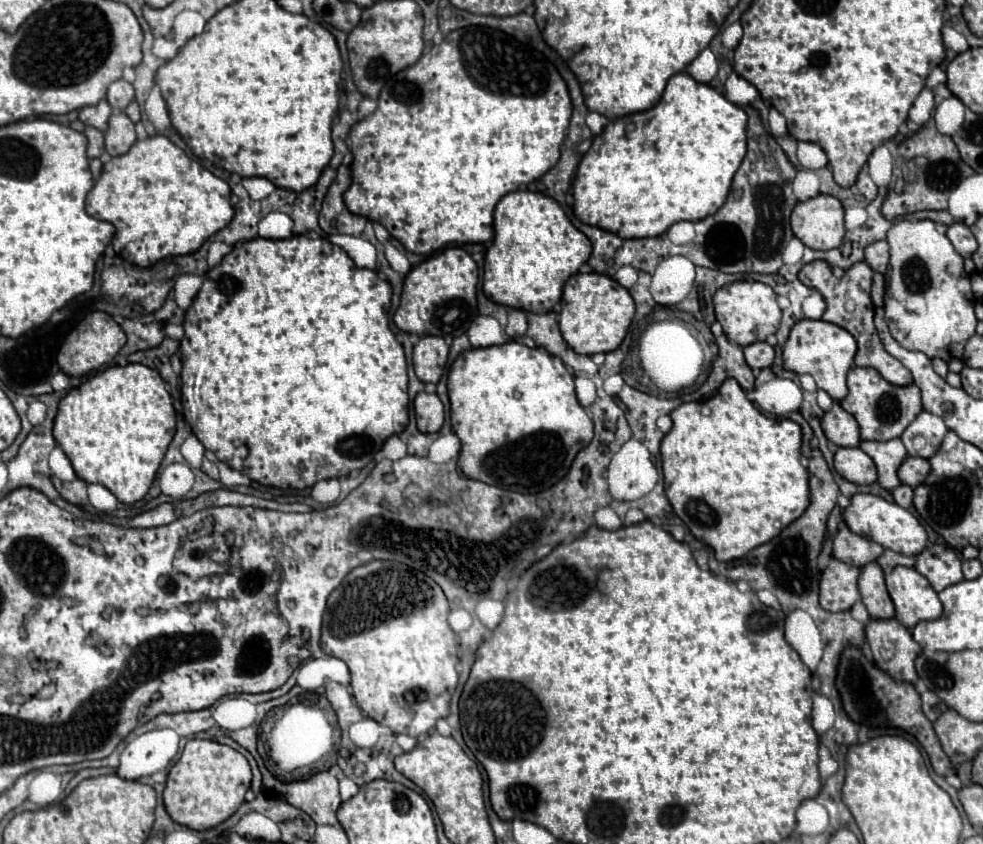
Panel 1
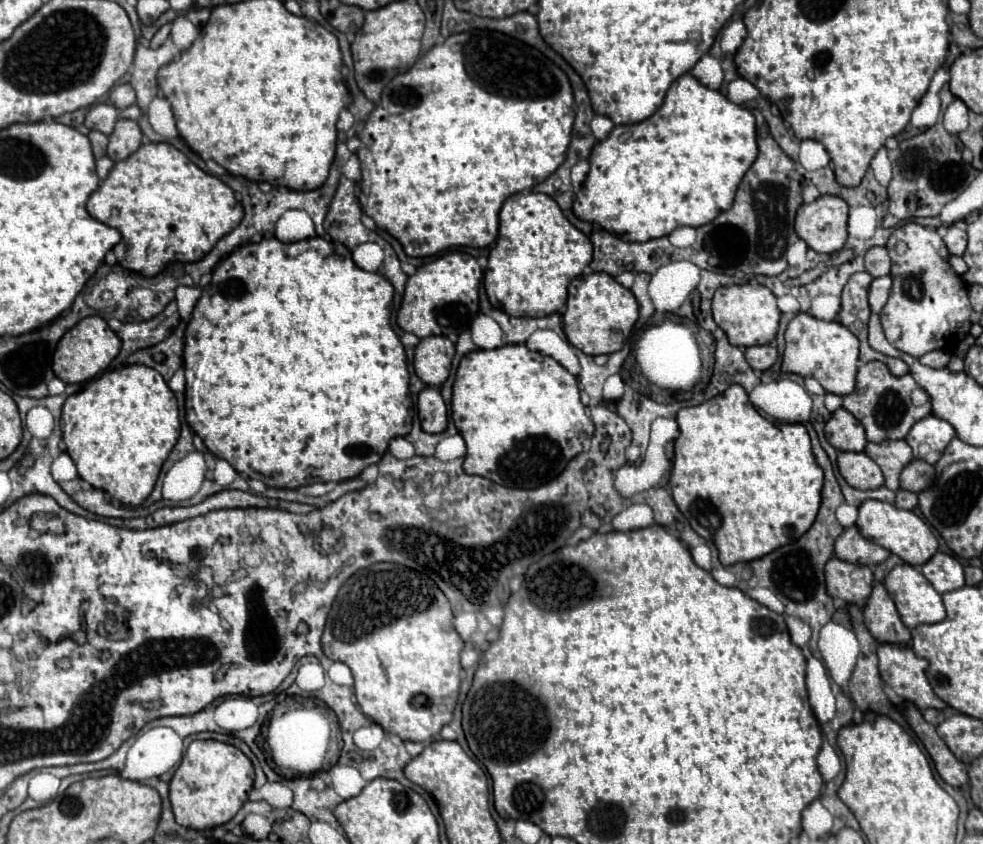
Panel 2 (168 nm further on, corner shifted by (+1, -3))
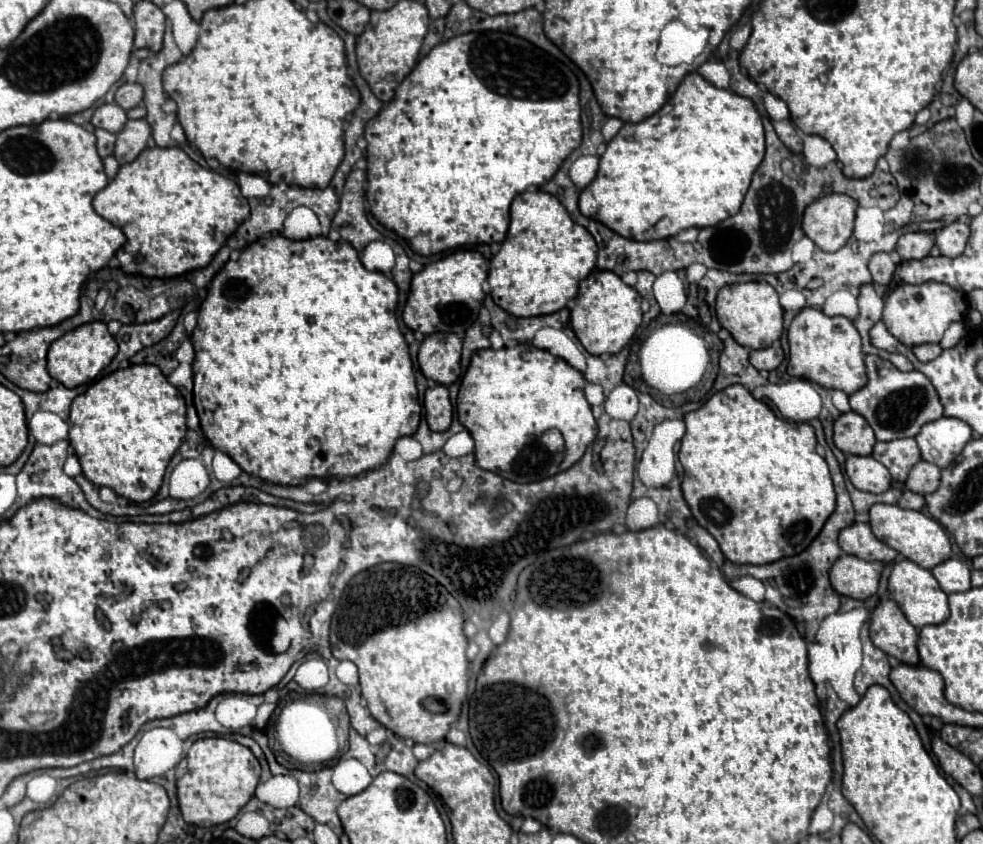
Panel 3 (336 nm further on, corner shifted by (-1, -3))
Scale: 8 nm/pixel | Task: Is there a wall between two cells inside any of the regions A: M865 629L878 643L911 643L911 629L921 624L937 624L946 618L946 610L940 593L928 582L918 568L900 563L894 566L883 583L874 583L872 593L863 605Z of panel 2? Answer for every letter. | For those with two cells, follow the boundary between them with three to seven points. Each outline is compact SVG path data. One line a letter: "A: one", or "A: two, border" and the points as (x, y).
A: two, border (883, 583), (883, 587), (893, 601), (898, 616), (910, 629)

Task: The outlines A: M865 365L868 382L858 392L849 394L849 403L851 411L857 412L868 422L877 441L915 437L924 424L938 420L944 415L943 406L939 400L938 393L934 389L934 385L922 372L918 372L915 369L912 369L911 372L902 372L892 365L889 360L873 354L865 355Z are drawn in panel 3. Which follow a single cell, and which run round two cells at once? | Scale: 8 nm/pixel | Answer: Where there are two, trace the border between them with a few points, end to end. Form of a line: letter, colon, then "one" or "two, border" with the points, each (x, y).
A: one

